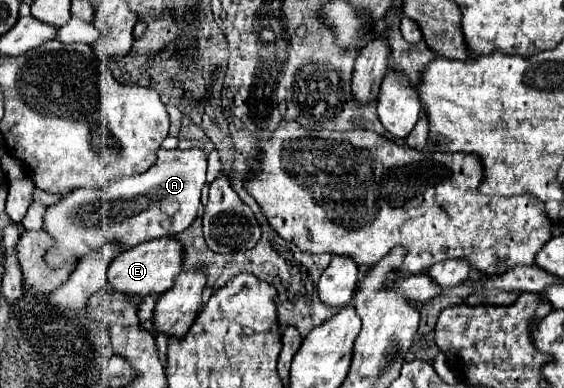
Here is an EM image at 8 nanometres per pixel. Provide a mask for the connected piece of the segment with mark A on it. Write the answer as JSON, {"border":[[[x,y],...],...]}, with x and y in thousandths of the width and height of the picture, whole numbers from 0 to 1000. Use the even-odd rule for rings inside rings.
{"border":[[[339,379],[328,389],[282,384],[278,415],[257,446],[204,461],[183,487],[133,487],[133,492],[126,492],[101,528],[83,534],[83,549],[80,549],[76,590],[101,621],[98,642],[87,647],[80,662],[83,683],[105,688],[122,668],[144,668],[144,662],[158,657],[154,647],[161,647],[161,642],[172,647],[193,621],[215,621],[215,631],[222,631],[229,642],[229,637],[239,637],[243,626],[254,626],[264,616],[282,616],[293,606],[303,611],[303,606],[328,595],[349,559],[353,528],[356,528],[353,523],[356,487],[367,472],[363,446],[367,446],[367,394],[360,384],[353,384],[353,379]]]}

